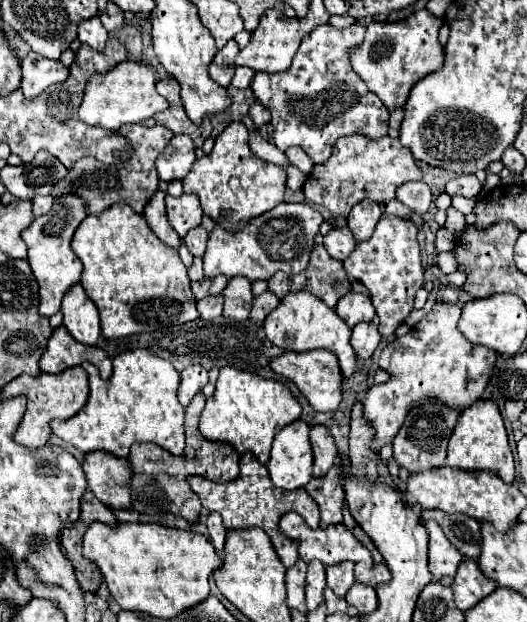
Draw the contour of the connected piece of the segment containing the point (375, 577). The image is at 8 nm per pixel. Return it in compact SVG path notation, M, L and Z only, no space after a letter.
M358 562L356 568L354 568L354 574L356 574L356 580L362 582L362 584L370 584L370 586L376 586L380 582L388 582L392 578L390 570L386 568L386 564L374 564L370 568L366 568L366 564Z

